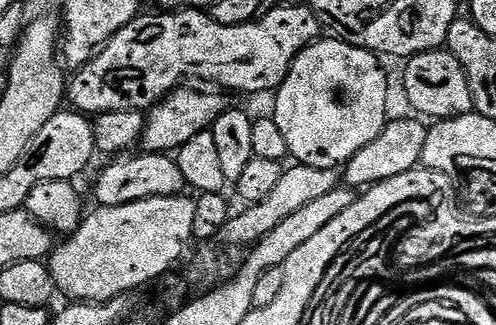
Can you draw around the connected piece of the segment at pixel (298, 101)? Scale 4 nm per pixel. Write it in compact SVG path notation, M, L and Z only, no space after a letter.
M321 38L308 48L303 48L292 60L286 78L275 89L276 112L282 135L286 137L288 155L295 163L315 168L339 169L348 163L362 146L370 146L382 134L390 119L388 113L388 76L384 73L381 57L367 52L339 38Z

